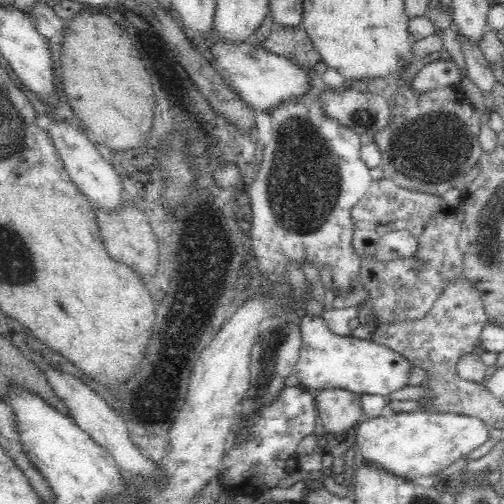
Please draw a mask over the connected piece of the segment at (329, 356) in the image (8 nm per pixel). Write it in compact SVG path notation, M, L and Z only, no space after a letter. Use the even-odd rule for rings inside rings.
M309 315L301 326L302 348L295 366L292 382L303 388L345 388L354 394L362 392L388 397L409 385L411 368L407 358L370 339L340 336L330 332L320 315Z

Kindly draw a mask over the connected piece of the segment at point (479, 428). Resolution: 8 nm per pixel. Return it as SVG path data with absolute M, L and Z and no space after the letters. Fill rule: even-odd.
M388 412L366 418L358 428L358 448L366 463L381 466L398 477L436 476L490 439L489 427L477 417L450 412Z

